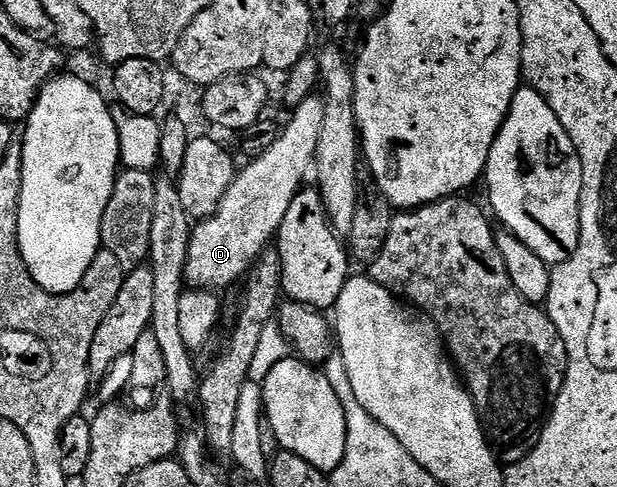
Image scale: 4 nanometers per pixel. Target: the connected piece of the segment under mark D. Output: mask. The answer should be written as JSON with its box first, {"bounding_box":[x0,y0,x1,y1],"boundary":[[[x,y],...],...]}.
{"bounding_box":[185,95,324,291],"boundary":[[[317,95],[300,101],[292,110],[293,115],[287,127],[282,128],[275,146],[262,156],[252,158],[247,163],[249,165],[243,165],[220,201],[216,215],[194,226],[185,268],[188,286],[221,291],[237,280],[240,282],[274,240],[291,200],[302,188],[303,177],[314,166],[324,107],[324,100]]]}

